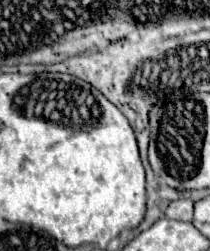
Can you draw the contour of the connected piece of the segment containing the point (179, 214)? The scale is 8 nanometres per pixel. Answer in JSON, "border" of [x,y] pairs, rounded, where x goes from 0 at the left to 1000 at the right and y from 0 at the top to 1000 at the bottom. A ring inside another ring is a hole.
{"border":[[[829,797],[800,837],[790,861],[819,876],[857,876],[857,884],[914,884],[924,861],[924,805],[914,797]]]}

